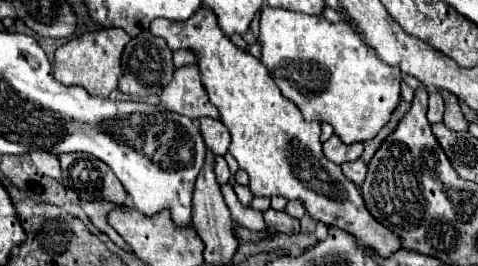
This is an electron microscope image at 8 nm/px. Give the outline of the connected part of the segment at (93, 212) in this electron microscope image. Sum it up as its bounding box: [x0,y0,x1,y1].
[81,200,129,250]

